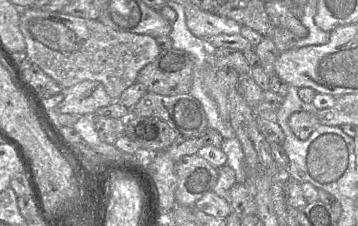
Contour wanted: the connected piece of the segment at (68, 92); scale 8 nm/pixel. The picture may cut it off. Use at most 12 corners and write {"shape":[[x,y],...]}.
{"shape":[[102,83],[62,89],[59,113],[93,114],[113,99]]}

